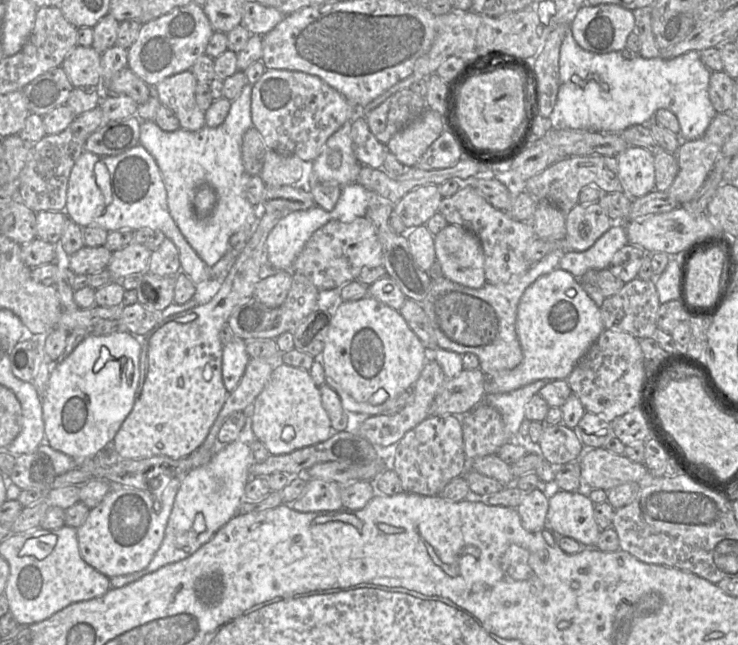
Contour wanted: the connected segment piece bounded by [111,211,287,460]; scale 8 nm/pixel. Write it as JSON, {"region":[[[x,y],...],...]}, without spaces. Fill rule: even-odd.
{"region":[[[281,211],[261,212],[251,238],[209,302],[165,318],[147,335],[139,337],[140,379],[135,403],[111,444],[121,459],[167,456],[178,460],[189,456],[203,444],[229,395],[222,377],[224,346],[220,341],[220,331],[236,308],[254,299],[256,285],[272,272],[268,264],[266,240],[270,231],[285,215],[287,213]]]}

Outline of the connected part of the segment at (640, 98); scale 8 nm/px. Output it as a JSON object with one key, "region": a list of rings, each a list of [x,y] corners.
{"region":[[[569,30],[560,47],[560,86],[556,107],[564,117],[566,128],[607,133],[621,133],[631,126],[643,125],[657,110],[667,109],[679,121],[682,141],[697,140],[704,135],[713,119],[709,110],[708,94],[711,73],[699,62],[692,63],[695,56],[699,56],[698,51],[689,51],[671,59],[661,56],[645,59],[640,55],[633,59],[625,59],[621,52],[616,51],[593,53],[581,48]]]}

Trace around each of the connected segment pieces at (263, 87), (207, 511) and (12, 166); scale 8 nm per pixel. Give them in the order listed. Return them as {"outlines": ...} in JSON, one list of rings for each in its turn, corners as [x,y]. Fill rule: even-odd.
{"outlines":[[[[270,69],[252,88],[253,127],[262,135],[269,150],[295,155],[310,165],[327,140],[344,124],[351,122],[359,109],[319,77],[305,72]]],[[[247,416],[245,425],[236,440],[219,446],[208,463],[191,470],[181,479],[163,541],[151,562],[139,572],[111,577],[112,588],[123,587],[165,565],[189,557],[239,513],[242,503],[246,501],[245,487],[251,479],[249,470],[255,463],[251,450],[251,444],[255,439],[252,417]]],[[[99,106],[78,115],[62,132],[45,135],[36,143],[23,141],[18,134],[1,139],[8,181],[17,187],[17,200],[34,212],[64,211],[70,172],[84,151],[86,139],[102,125]]]]}

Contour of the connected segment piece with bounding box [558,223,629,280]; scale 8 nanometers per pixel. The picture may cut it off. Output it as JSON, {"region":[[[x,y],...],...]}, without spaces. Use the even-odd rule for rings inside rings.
{"region":[[[614,223],[589,249],[564,253],[558,267],[580,280],[589,270],[608,268],[614,254],[628,243],[624,223]]]}

